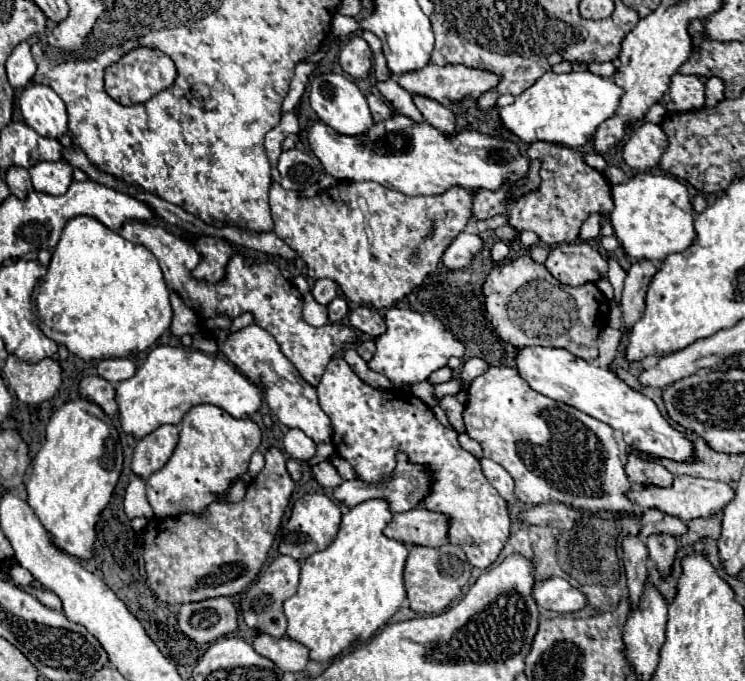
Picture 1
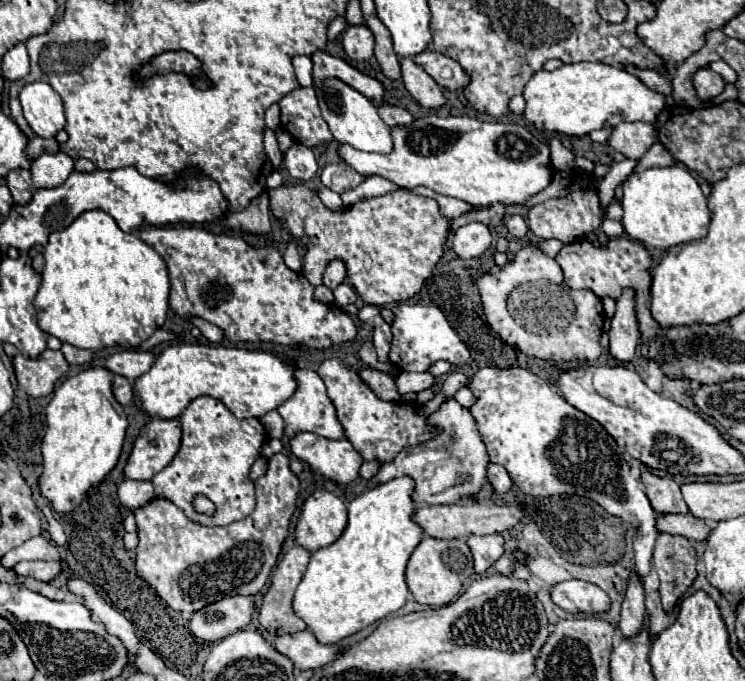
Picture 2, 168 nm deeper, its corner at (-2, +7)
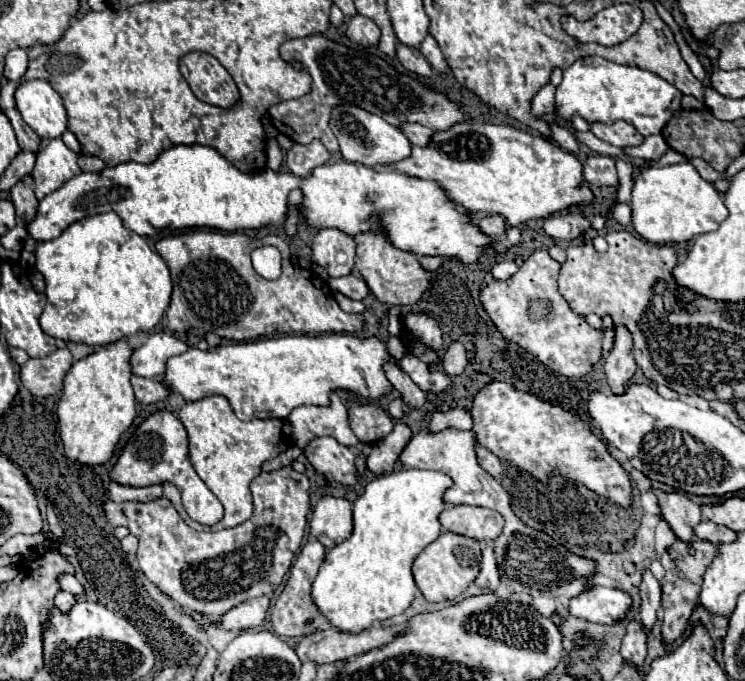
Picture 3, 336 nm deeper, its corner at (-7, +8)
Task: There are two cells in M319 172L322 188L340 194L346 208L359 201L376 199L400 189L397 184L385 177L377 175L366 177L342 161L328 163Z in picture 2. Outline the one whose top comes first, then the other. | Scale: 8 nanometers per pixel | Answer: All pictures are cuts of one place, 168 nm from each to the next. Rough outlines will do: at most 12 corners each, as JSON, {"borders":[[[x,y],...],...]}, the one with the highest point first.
{"borders":[[[342,161],[319,172],[322,188],[343,194],[368,178]],[[370,176],[355,189],[340,194],[349,208],[359,201],[376,199],[396,189],[385,177]]]}

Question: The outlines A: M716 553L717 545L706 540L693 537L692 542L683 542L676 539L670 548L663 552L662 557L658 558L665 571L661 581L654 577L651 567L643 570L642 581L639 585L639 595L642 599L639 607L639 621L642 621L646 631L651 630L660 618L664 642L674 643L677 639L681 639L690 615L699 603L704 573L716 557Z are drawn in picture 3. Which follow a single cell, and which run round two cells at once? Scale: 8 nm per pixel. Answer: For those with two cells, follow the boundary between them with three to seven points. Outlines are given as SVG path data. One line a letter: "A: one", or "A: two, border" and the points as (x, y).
A: two, border (661, 581), (660, 599), (660, 617)

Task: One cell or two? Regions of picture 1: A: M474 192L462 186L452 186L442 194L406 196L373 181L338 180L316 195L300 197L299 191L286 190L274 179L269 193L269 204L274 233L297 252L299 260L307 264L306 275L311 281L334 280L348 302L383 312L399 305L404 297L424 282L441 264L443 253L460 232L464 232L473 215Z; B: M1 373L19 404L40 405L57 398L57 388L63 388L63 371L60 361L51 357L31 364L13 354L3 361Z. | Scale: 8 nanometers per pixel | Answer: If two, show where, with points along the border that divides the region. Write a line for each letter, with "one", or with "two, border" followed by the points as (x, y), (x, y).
A: one
B: one

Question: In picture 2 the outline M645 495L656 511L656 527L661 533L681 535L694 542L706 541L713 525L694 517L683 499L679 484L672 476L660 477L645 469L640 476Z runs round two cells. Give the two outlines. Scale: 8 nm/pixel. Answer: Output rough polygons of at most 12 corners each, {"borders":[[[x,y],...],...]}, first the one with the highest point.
{"borders":[[[645,469],[640,476],[656,514],[690,513],[679,484]],[[686,514],[658,515],[661,533],[706,541],[713,525]]]}

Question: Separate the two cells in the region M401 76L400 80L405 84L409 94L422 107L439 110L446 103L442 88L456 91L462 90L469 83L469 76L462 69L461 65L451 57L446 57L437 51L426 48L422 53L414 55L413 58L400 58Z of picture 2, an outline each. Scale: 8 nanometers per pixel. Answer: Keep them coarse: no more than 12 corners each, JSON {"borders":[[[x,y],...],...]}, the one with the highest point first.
{"borders":[[[426,48],[412,59],[440,88],[462,90],[469,76],[451,57]],[[400,58],[400,80],[419,105],[436,111],[442,88],[412,58]]]}

